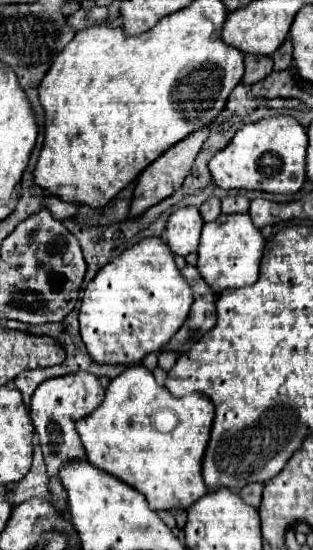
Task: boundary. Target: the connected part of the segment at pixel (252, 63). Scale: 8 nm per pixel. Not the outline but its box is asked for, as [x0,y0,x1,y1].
[243,54,273,84]

